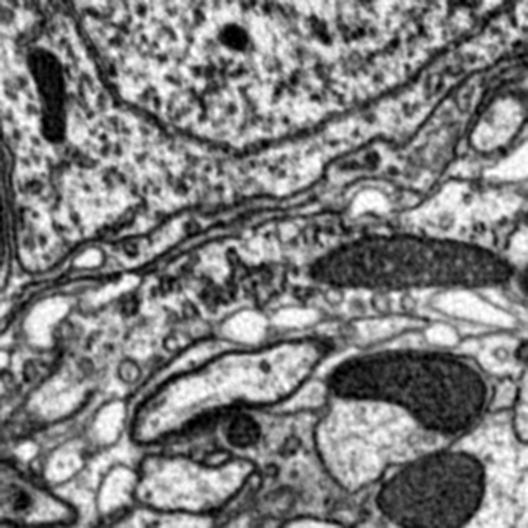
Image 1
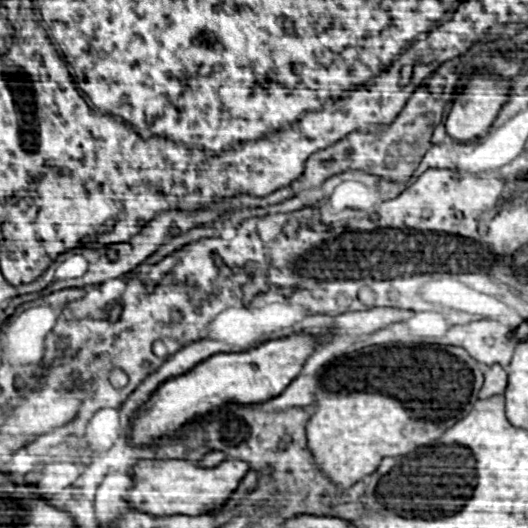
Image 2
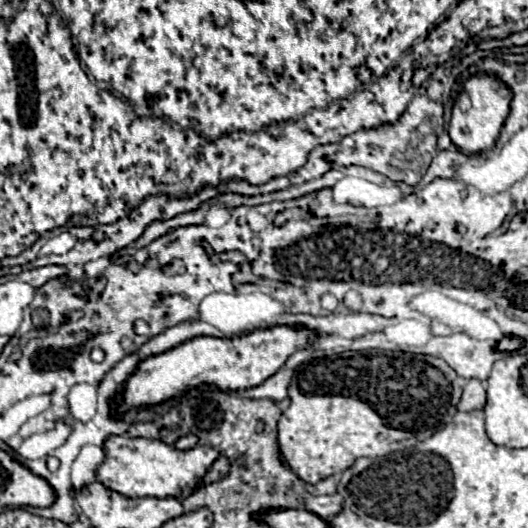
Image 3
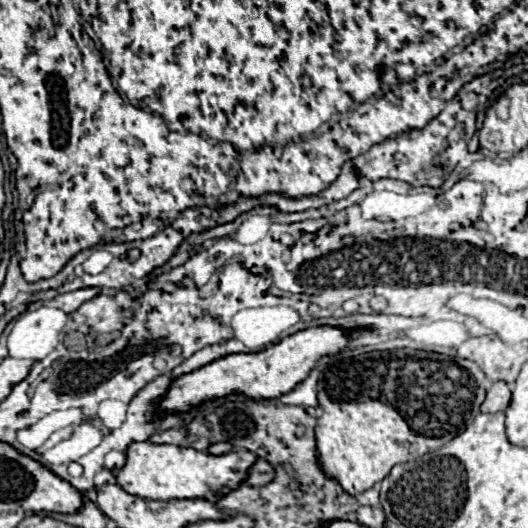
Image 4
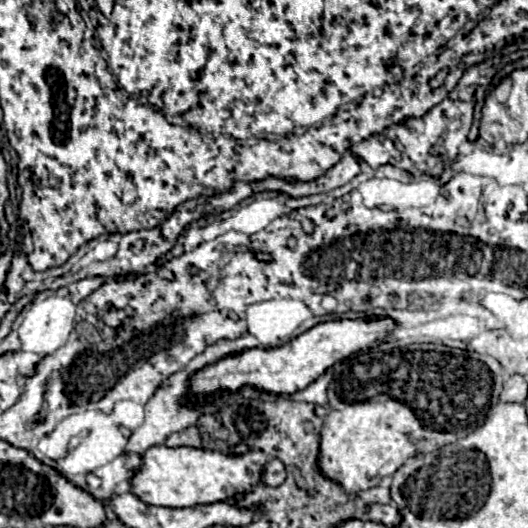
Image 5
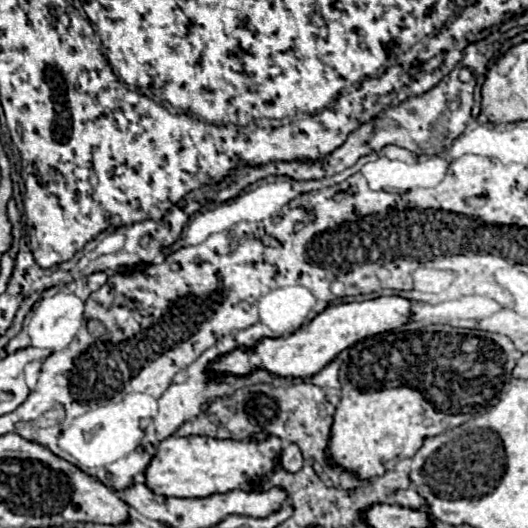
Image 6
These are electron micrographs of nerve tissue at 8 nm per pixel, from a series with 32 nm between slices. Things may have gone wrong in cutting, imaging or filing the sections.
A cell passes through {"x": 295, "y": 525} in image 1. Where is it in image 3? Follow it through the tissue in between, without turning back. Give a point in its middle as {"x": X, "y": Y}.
{"x": 304, "y": 527}

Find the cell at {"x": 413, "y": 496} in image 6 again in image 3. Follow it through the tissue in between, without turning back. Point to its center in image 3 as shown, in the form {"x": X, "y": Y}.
{"x": 324, "y": 506}

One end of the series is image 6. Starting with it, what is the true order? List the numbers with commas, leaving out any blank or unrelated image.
6, 5, 4, 3, 2, 1

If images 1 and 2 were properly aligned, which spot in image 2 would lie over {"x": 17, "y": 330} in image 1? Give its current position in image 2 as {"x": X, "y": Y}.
{"x": 4, "y": 343}

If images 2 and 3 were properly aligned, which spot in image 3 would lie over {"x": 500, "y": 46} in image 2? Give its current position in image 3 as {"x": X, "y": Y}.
{"x": 493, "y": 49}

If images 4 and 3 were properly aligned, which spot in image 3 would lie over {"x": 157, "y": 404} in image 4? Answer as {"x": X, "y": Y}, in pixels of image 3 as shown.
{"x": 129, "y": 389}

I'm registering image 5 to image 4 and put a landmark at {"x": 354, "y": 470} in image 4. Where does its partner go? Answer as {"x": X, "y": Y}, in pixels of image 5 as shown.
{"x": 359, "y": 467}

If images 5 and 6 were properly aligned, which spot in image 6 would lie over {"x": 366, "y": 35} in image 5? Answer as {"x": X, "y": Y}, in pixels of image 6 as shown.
{"x": 364, "y": 19}

